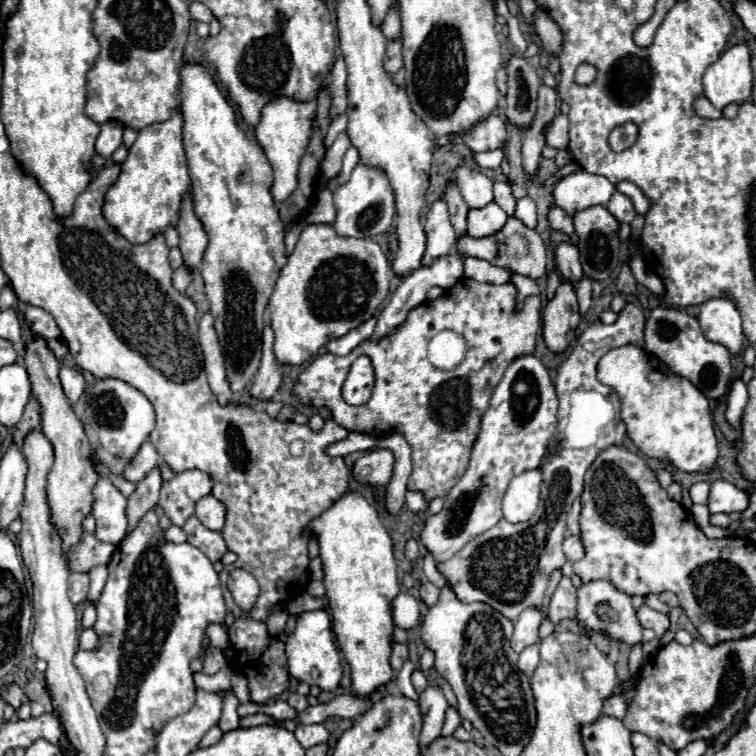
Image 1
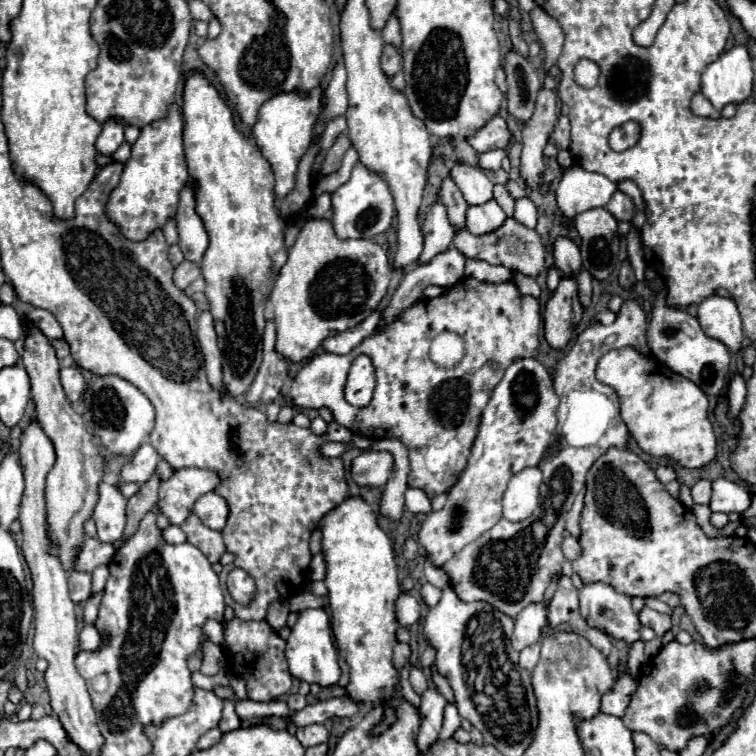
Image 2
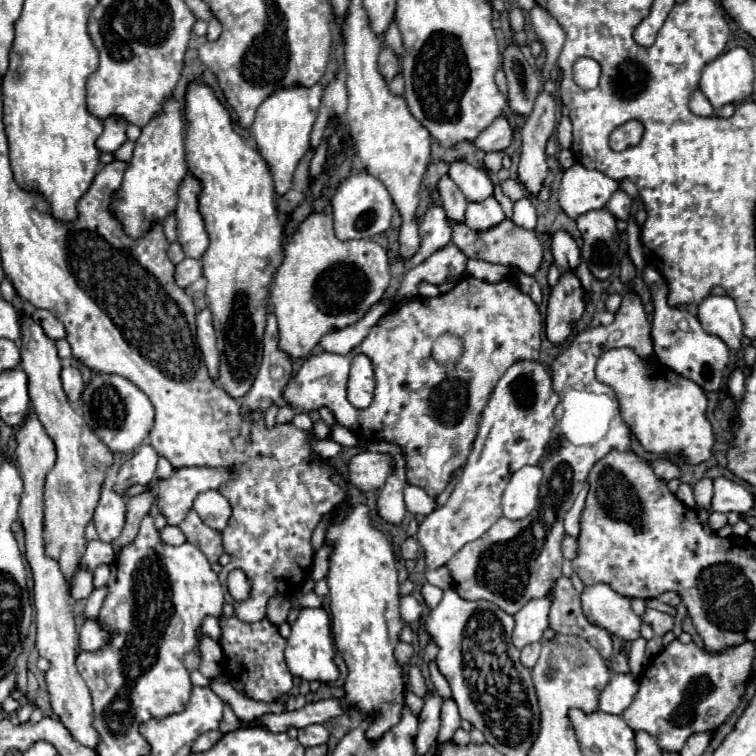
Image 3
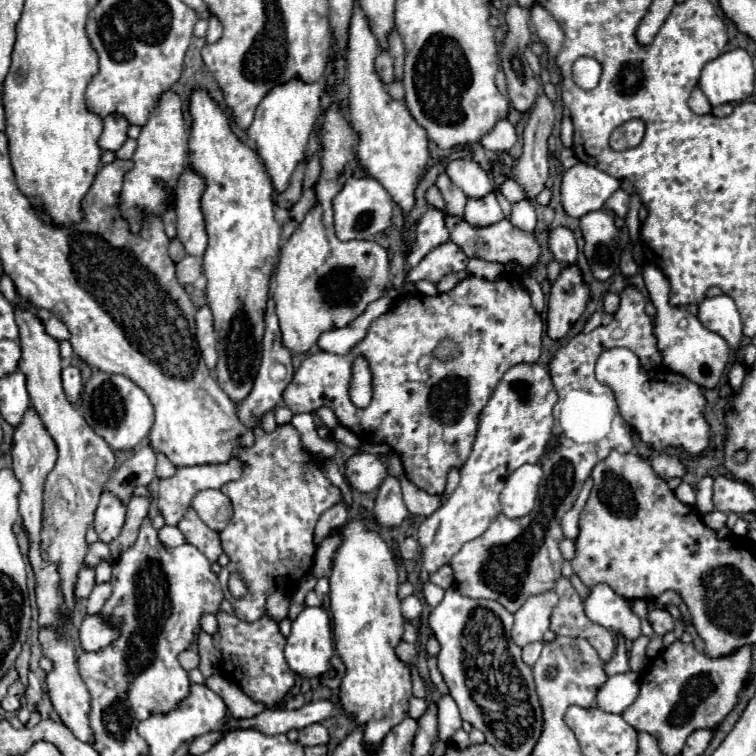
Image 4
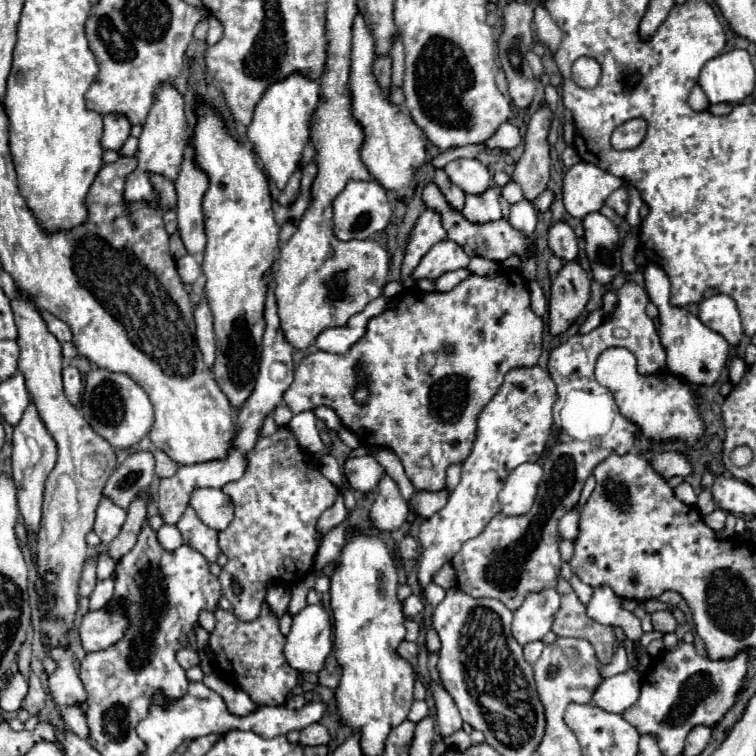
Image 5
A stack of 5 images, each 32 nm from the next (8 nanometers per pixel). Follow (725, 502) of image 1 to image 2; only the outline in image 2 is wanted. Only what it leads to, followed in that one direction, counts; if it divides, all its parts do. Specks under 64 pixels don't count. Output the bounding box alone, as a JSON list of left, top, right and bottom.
[710,478,752,514]

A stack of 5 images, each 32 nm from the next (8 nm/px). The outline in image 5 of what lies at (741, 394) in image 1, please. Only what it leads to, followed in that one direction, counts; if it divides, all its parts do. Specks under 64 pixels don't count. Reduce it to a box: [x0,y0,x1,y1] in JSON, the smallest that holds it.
[730,356,746,384]

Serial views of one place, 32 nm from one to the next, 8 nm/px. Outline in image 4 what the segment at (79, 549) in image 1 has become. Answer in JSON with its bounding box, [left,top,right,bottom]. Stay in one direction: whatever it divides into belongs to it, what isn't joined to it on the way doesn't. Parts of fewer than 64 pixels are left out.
[86,542,112,566]

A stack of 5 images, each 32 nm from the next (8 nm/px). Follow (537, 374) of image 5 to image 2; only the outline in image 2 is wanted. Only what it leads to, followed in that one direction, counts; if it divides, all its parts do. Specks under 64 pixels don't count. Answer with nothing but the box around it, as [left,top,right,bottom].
[418,358,558,568]

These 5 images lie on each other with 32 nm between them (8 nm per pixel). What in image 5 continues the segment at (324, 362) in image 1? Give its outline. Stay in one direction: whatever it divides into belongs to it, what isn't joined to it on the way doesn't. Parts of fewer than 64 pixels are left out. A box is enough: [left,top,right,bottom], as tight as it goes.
[284,268,542,492]

